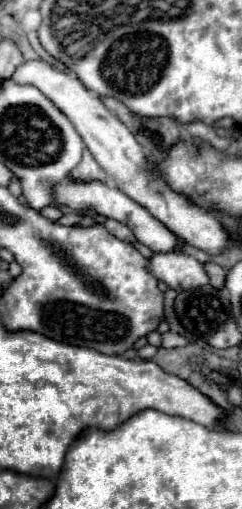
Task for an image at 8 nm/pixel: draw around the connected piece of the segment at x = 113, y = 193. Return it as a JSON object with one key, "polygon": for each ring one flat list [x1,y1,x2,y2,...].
{"polygon":[[65,178,61,184,55,186,55,202,61,206,67,206,71,210,79,210,79,212,91,212,91,214,101,214,105,218,113,218,125,226,131,228,131,232,135,234,137,242,149,246,153,252,171,252,177,250,177,236,173,232,169,232,159,220,155,220,141,204,133,202,127,194,123,194,119,188,111,188,103,182,73,182,69,178]]}

